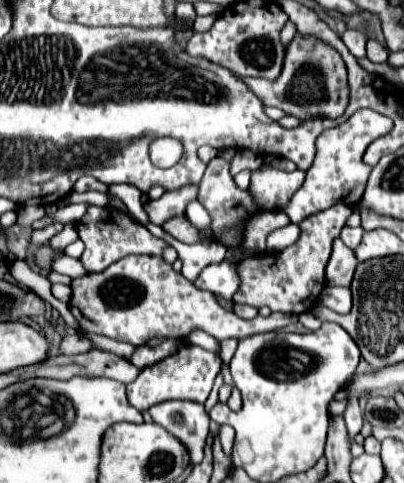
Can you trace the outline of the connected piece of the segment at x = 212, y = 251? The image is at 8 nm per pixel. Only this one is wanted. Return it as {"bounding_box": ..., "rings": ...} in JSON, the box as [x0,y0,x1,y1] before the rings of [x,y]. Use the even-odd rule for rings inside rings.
{"bounding_box":[147,223,227,281],"rings":[[[147,223],[147,229],[149,229],[154,236],[165,239],[170,246],[176,249],[179,259],[183,261],[181,273],[183,273],[183,277],[189,279],[189,281],[195,281],[203,267],[207,267],[207,265],[211,265],[211,263],[225,261],[225,257],[227,257],[227,249],[225,249],[221,243],[217,243],[217,241],[213,241],[211,245],[187,245],[185,243],[179,243],[178,240],[165,233],[161,227],[153,225],[153,223]]]}

